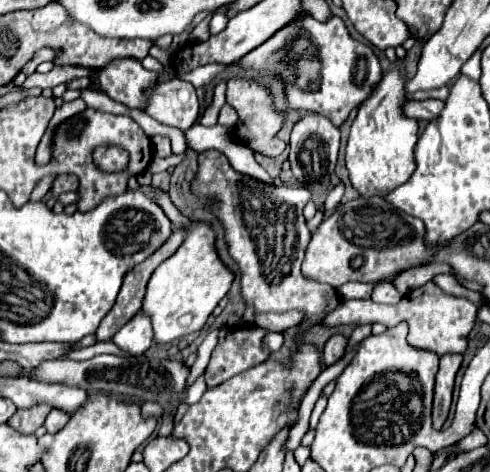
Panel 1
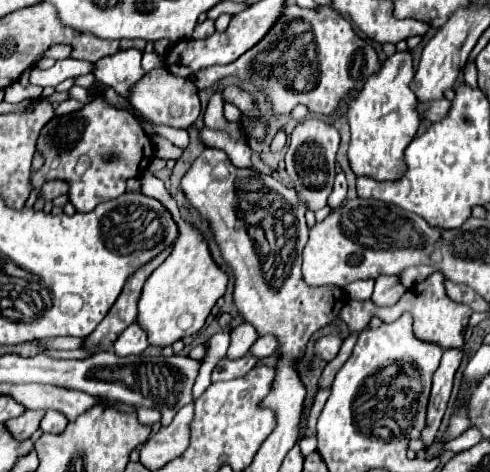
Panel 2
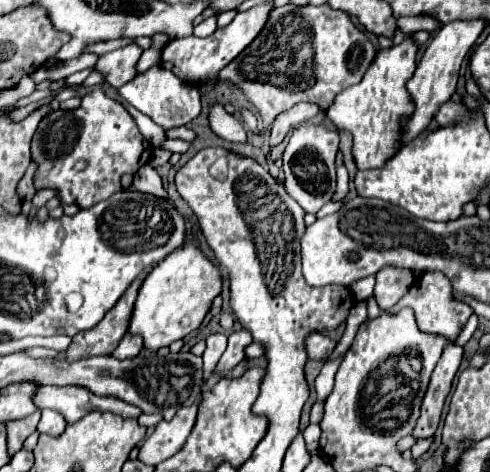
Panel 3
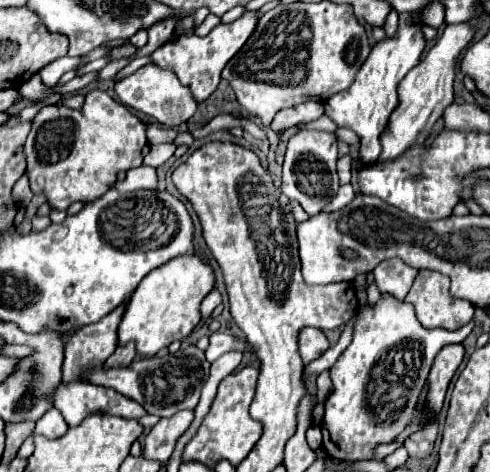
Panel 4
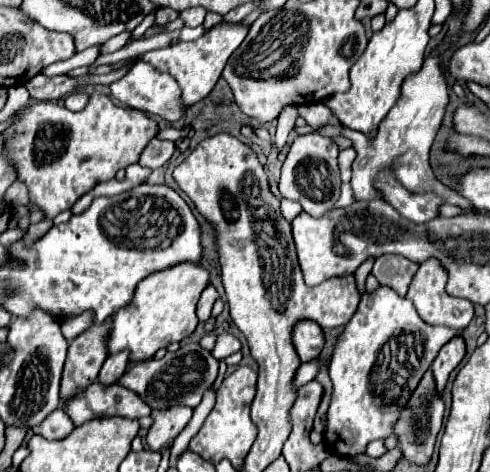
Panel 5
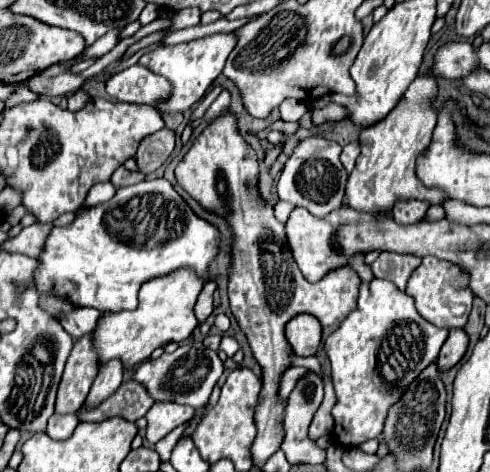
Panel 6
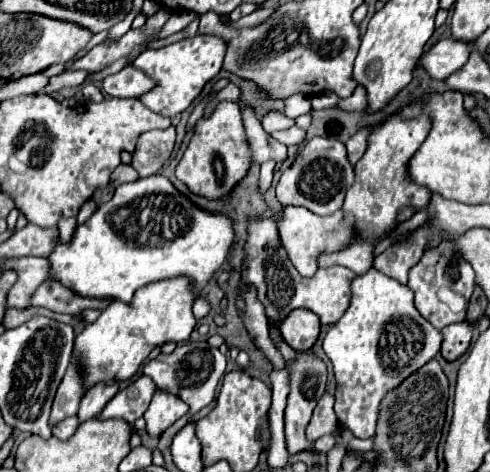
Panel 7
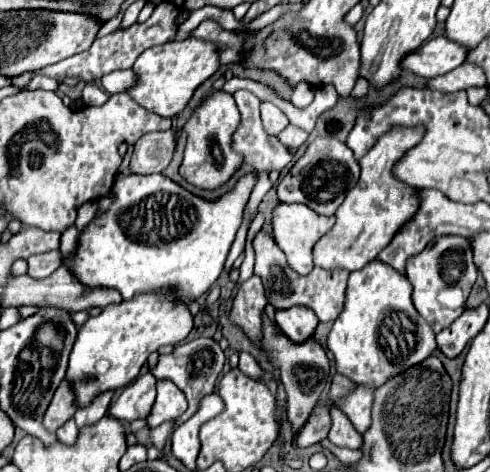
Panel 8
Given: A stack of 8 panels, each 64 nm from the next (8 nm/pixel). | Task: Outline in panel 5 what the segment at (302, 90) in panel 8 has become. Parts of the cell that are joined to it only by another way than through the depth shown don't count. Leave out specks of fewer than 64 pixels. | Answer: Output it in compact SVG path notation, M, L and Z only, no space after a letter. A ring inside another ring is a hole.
M284 106L280 116L278 116L278 130L276 130L276 150L282 150L282 146L286 144L286 138L290 134L290 130L294 128L298 118L298 108L296 106Z

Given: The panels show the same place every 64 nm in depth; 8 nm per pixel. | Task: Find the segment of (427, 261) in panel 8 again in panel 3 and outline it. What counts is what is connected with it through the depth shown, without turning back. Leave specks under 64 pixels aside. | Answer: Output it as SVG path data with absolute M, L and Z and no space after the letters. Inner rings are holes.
M424 272L414 284L412 288L408 290L408 294L394 306L390 308L392 312L404 308L404 306L410 306L416 314L416 322L418 322L418 328L422 332L434 332L434 334L442 334L446 336L448 340L454 340L458 336L458 332L462 330L462 326L468 322L468 318L474 314L474 310L462 302L462 300L456 300L452 296L452 286L450 286L450 280L442 274L442 272Z

